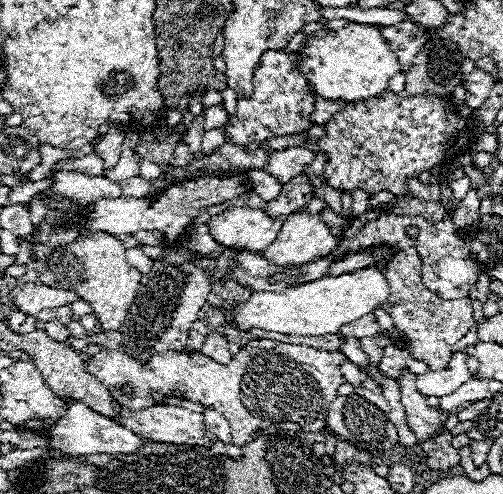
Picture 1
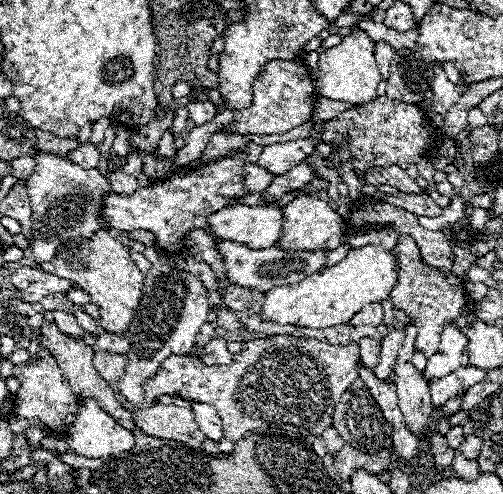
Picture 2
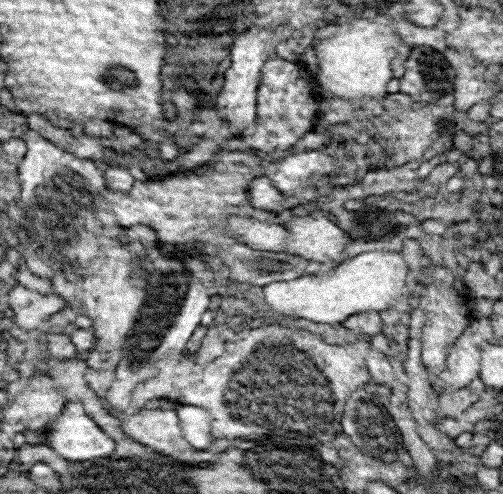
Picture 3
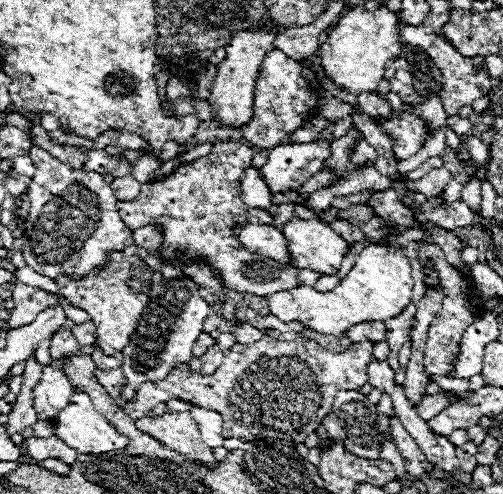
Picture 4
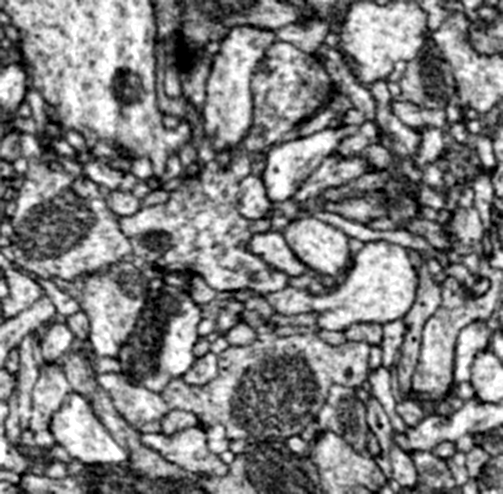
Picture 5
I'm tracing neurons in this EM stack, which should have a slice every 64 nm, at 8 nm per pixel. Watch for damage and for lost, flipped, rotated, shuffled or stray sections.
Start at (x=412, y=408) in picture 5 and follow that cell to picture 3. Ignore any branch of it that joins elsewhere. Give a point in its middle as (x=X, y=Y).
(x=451, y=402)

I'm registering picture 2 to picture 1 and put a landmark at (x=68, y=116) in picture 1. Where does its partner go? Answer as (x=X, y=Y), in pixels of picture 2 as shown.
(x=64, y=99)

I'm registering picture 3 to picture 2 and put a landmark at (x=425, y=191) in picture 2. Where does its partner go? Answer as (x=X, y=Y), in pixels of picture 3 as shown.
(x=435, y=189)

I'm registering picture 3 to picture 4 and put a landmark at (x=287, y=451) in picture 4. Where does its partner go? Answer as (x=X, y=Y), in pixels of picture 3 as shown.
(x=304, y=451)

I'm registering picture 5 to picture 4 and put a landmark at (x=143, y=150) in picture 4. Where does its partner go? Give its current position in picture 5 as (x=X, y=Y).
(x=143, y=168)

